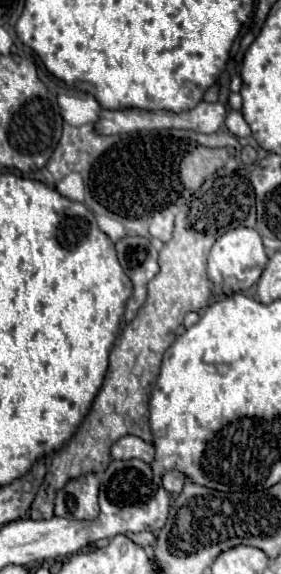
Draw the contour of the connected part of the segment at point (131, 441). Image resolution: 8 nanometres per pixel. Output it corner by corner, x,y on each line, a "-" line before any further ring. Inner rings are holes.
126,435
112,445
112,459
142,459
146,463
152,463
154,447
140,437

